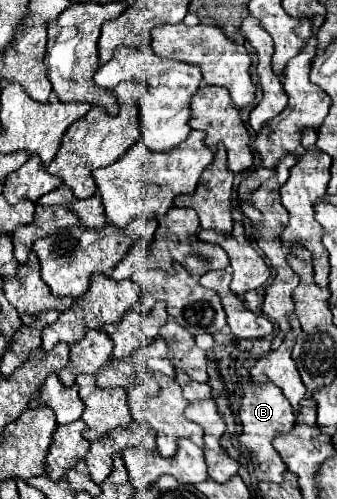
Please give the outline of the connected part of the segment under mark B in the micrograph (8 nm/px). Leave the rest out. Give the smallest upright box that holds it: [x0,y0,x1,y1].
[239,378,295,482]

